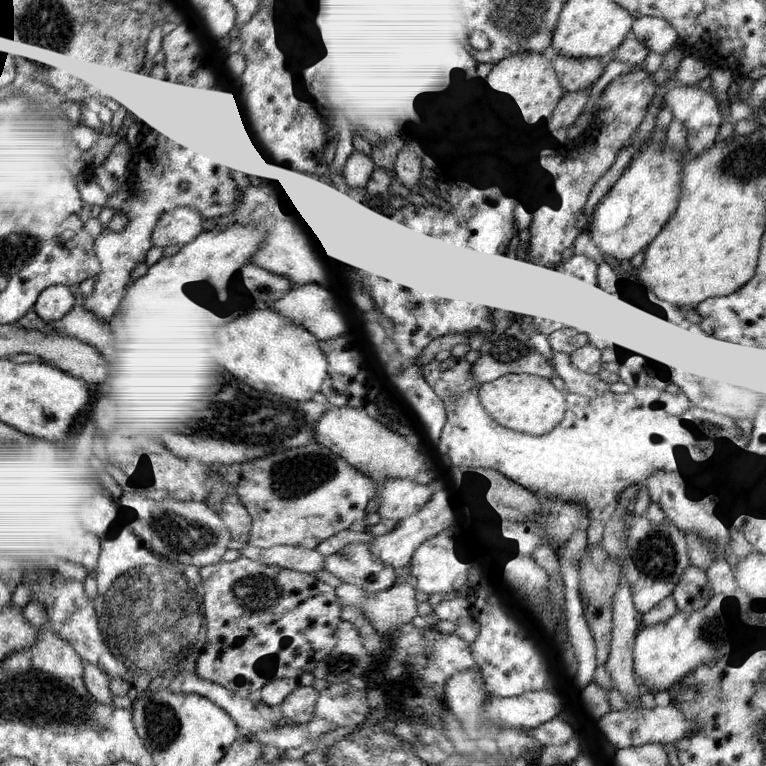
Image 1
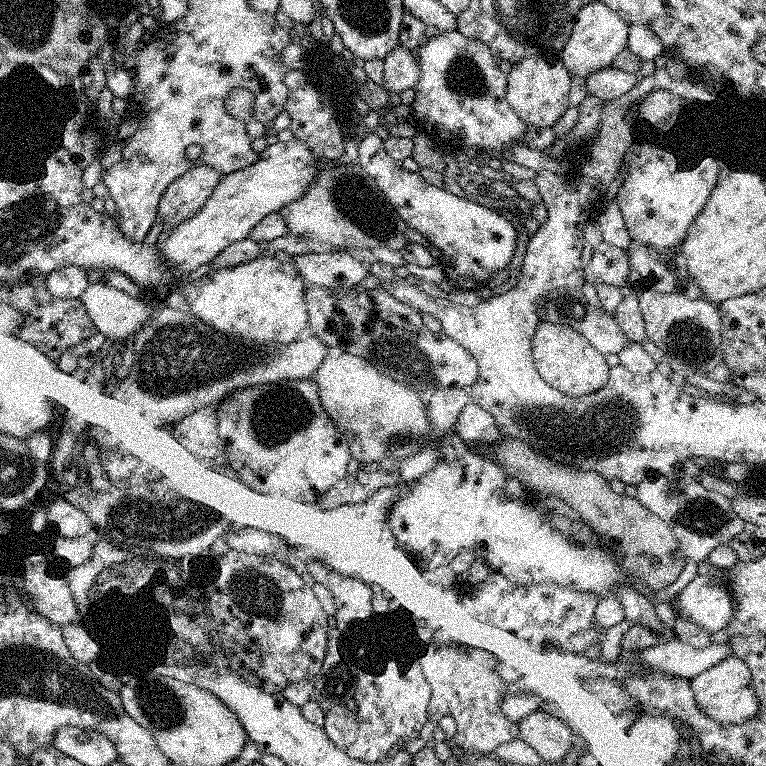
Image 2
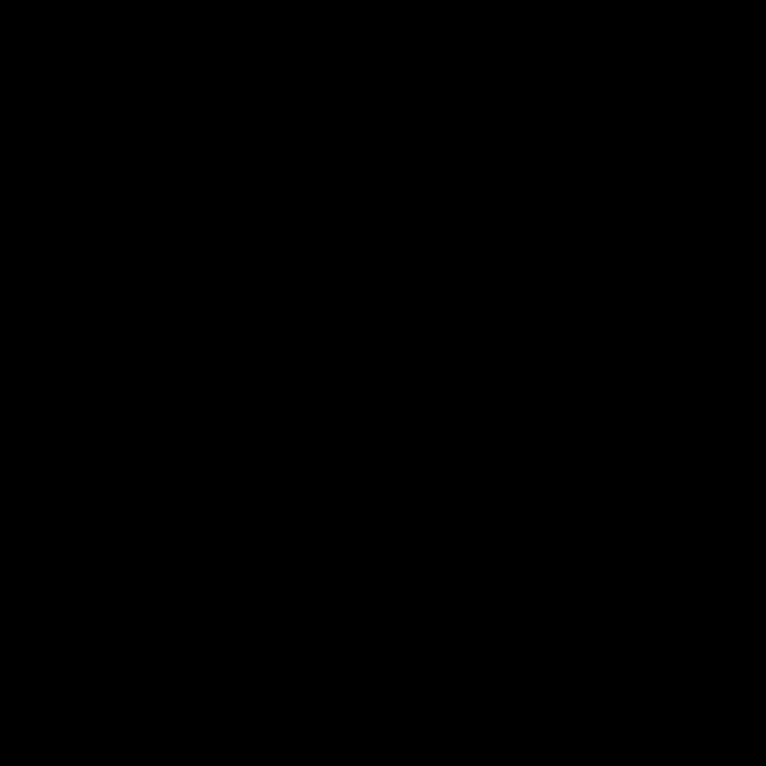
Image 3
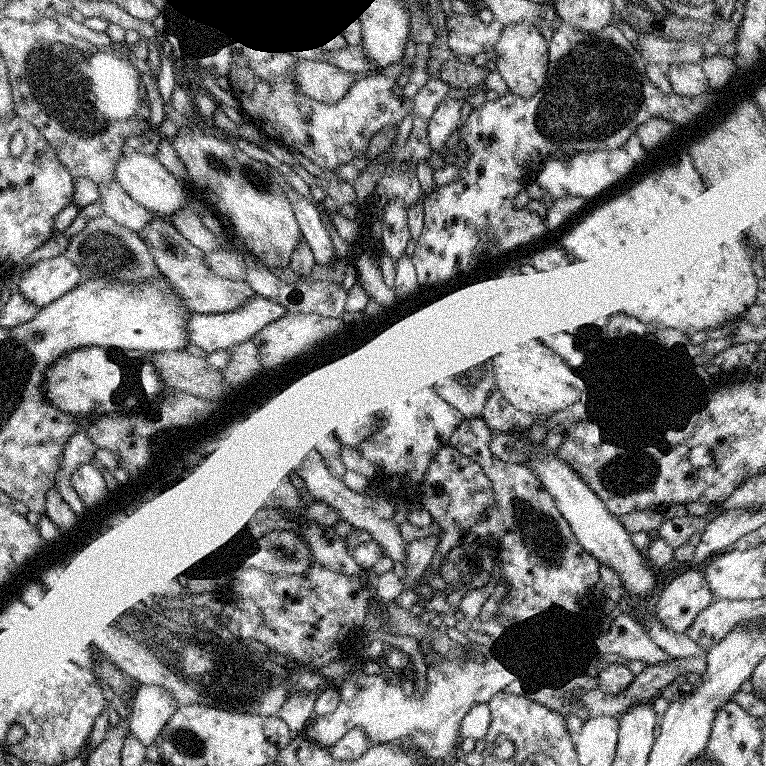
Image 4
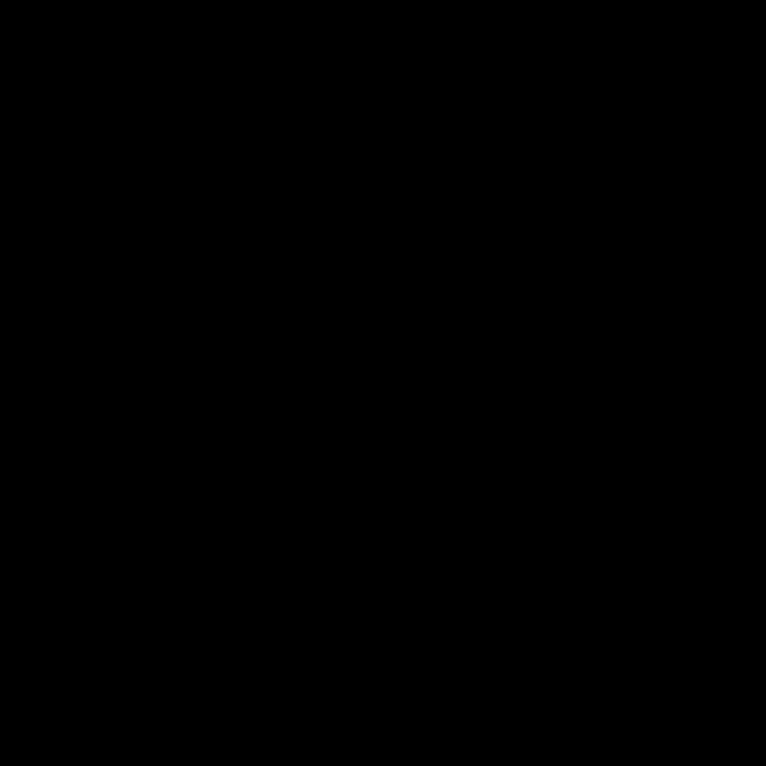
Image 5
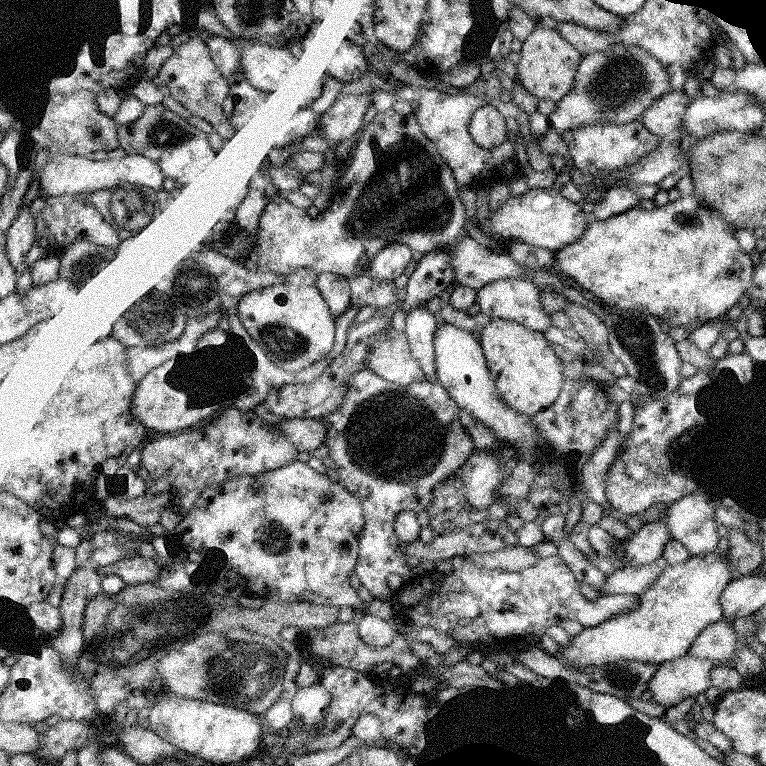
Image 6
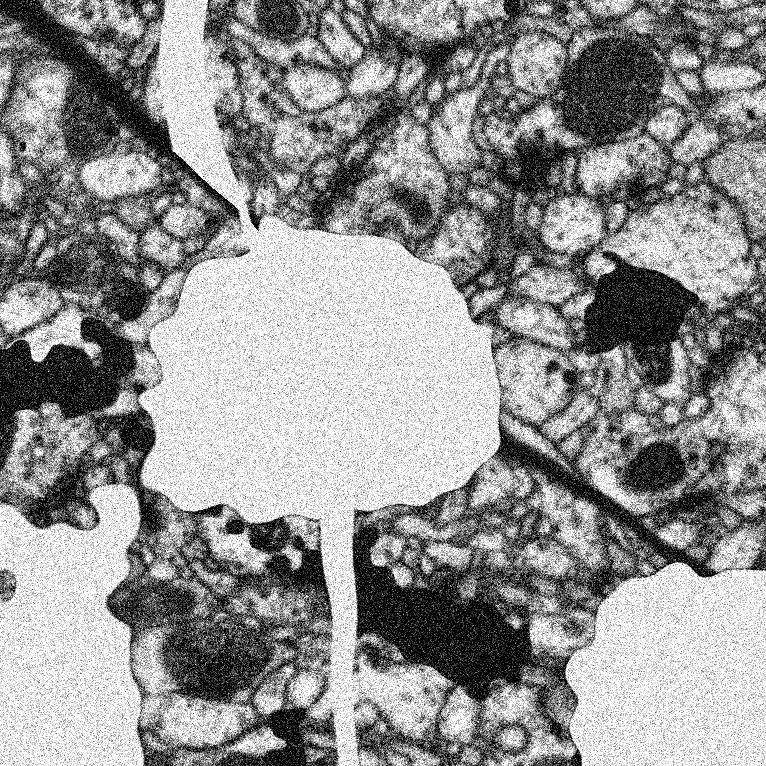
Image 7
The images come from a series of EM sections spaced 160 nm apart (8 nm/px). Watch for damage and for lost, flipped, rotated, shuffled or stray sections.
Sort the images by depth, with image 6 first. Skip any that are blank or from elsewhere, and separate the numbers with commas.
6, 7, 4, 1, 2

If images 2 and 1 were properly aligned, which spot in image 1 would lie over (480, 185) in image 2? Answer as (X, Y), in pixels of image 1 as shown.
(454, 201)

